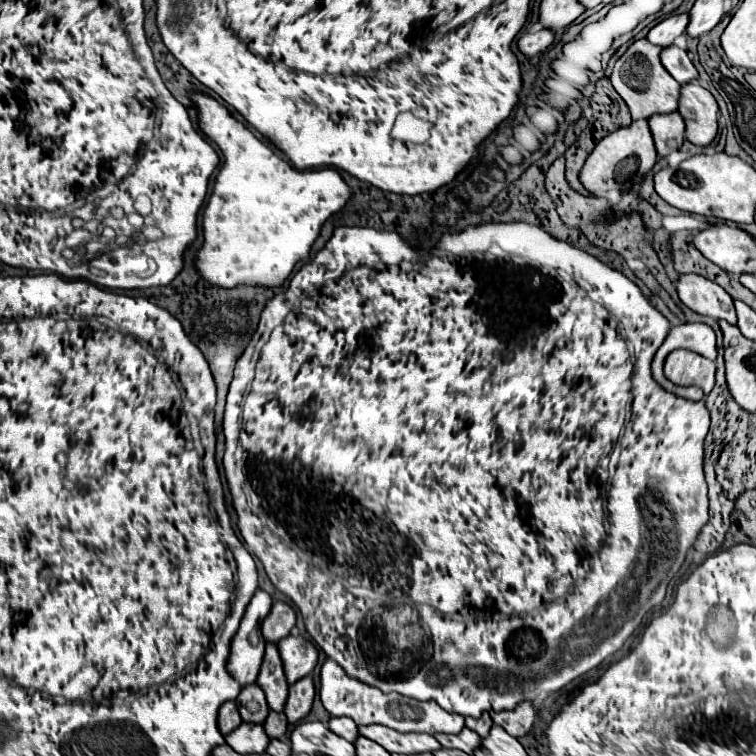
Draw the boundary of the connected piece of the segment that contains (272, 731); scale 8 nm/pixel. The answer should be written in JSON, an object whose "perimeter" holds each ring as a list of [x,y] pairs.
{"perimeter":[[[271,711],[267,721],[265,721],[265,731],[271,739],[285,739],[287,737],[287,715],[285,713],[277,713],[277,711]]]}

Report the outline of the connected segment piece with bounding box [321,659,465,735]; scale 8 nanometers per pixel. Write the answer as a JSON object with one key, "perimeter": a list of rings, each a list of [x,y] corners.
{"perimeter":[[[327,659],[325,665],[321,667],[321,701],[323,707],[339,717],[353,717],[353,721],[357,725],[371,725],[371,723],[379,723],[379,725],[387,725],[395,731],[401,733],[459,733],[465,723],[463,717],[459,713],[449,713],[445,709],[441,709],[435,701],[417,701],[417,699],[409,699],[403,697],[399,693],[383,693],[377,687],[371,687],[359,679],[349,677],[341,665],[337,665],[333,659]]]}

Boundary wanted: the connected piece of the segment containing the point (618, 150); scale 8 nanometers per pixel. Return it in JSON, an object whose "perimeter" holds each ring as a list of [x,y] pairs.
{"perimeter":[[[647,119],[633,121],[629,127],[621,127],[603,137],[593,153],[587,157],[579,179],[593,195],[605,195],[609,189],[631,189],[641,177],[655,165],[657,149]]]}

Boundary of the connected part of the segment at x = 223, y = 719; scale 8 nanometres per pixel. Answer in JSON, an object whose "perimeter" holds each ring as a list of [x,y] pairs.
{"perimeter":[[[227,701],[221,711],[219,711],[219,731],[223,735],[229,735],[233,729],[237,729],[241,725],[241,717],[239,717],[239,709],[235,701]]]}

